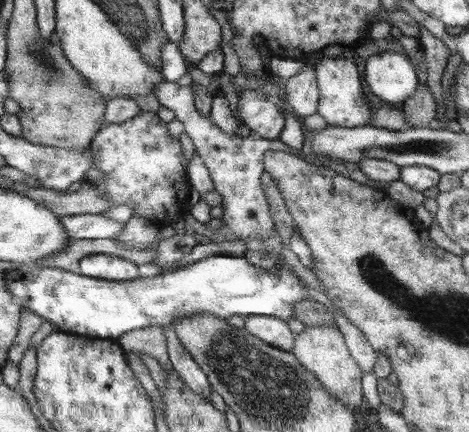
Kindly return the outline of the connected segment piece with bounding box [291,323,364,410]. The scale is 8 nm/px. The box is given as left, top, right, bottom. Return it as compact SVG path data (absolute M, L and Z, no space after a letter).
M327 323L324 326L307 324L305 330L297 334L294 339L294 347L291 352L308 370L312 371L312 374L316 375L316 378L332 395L340 399L340 402L358 410L358 406L362 404L361 380L364 372L351 354L343 333L335 324Z

